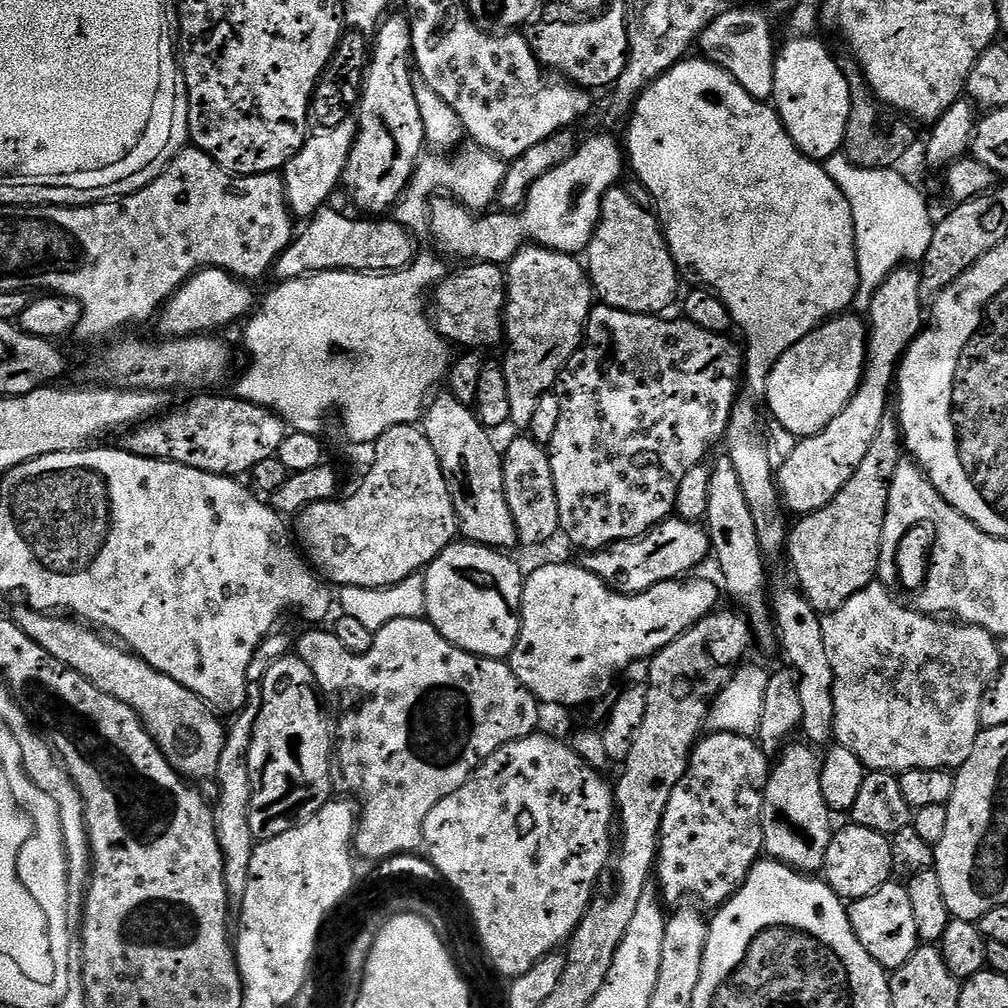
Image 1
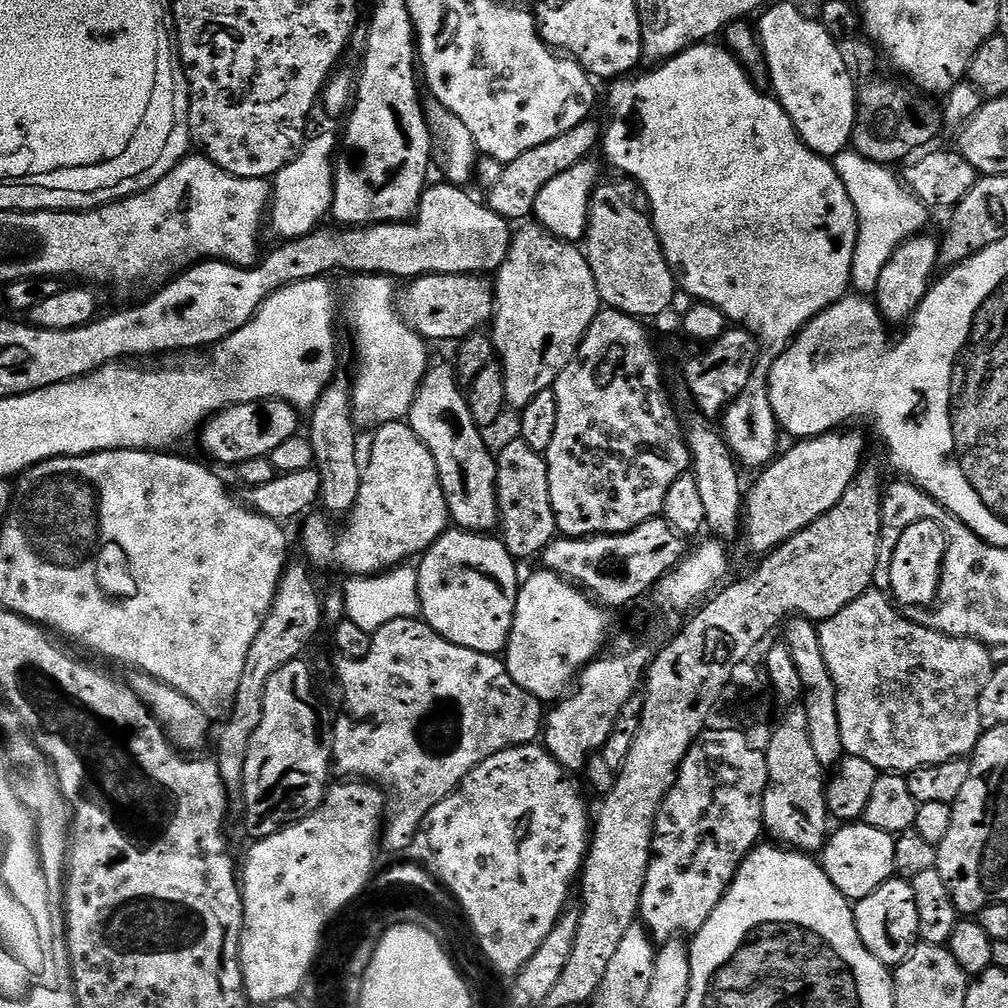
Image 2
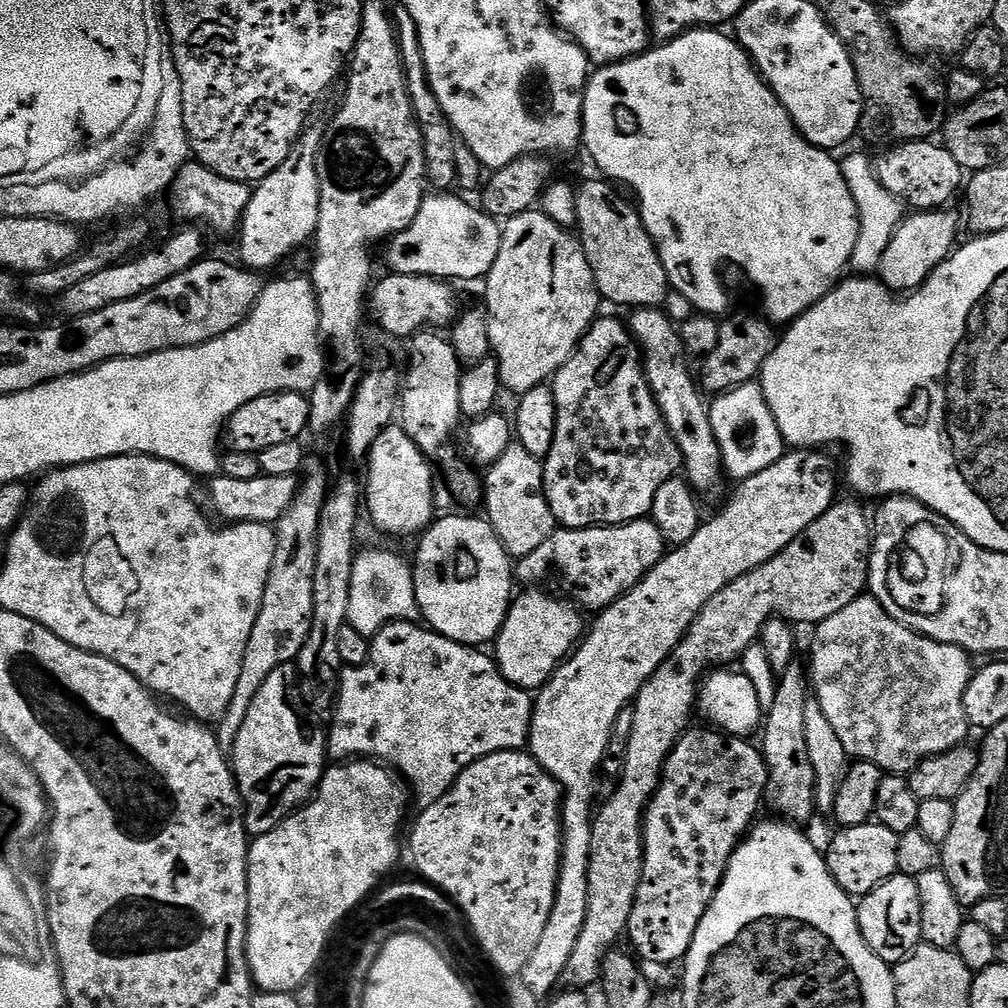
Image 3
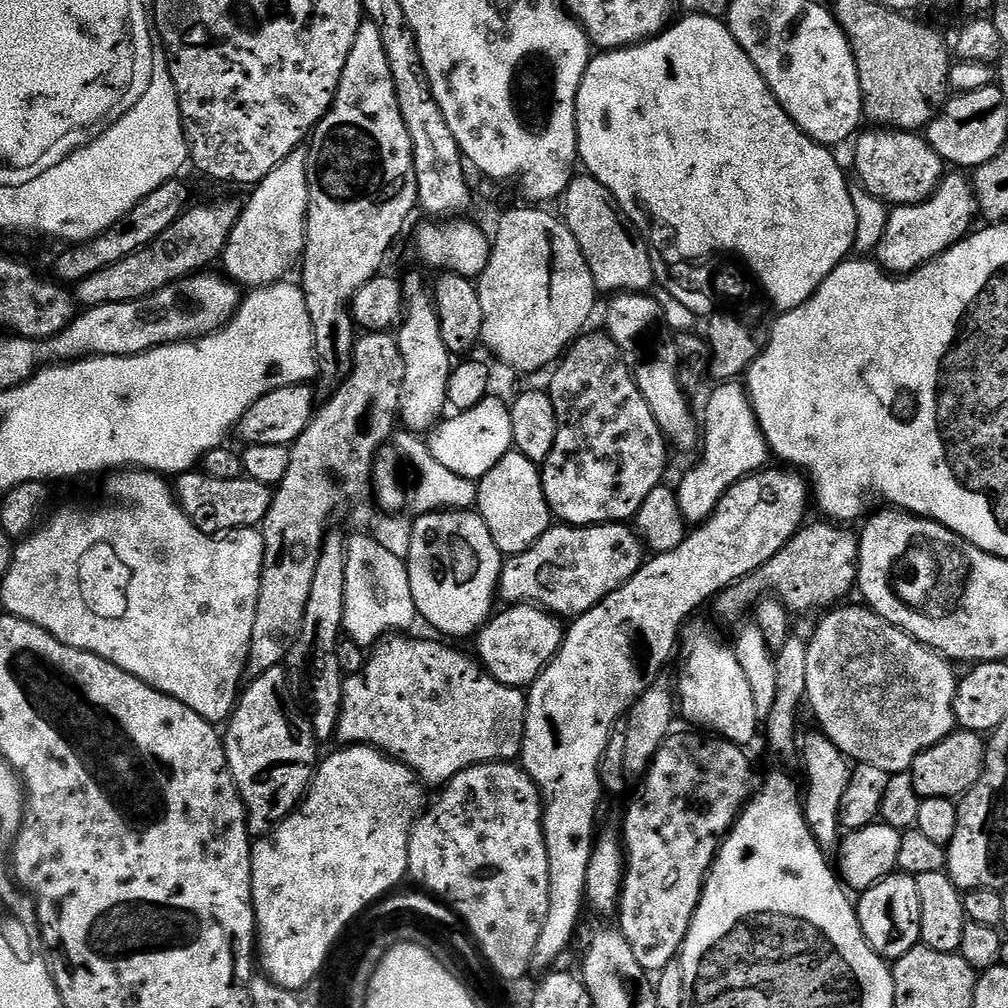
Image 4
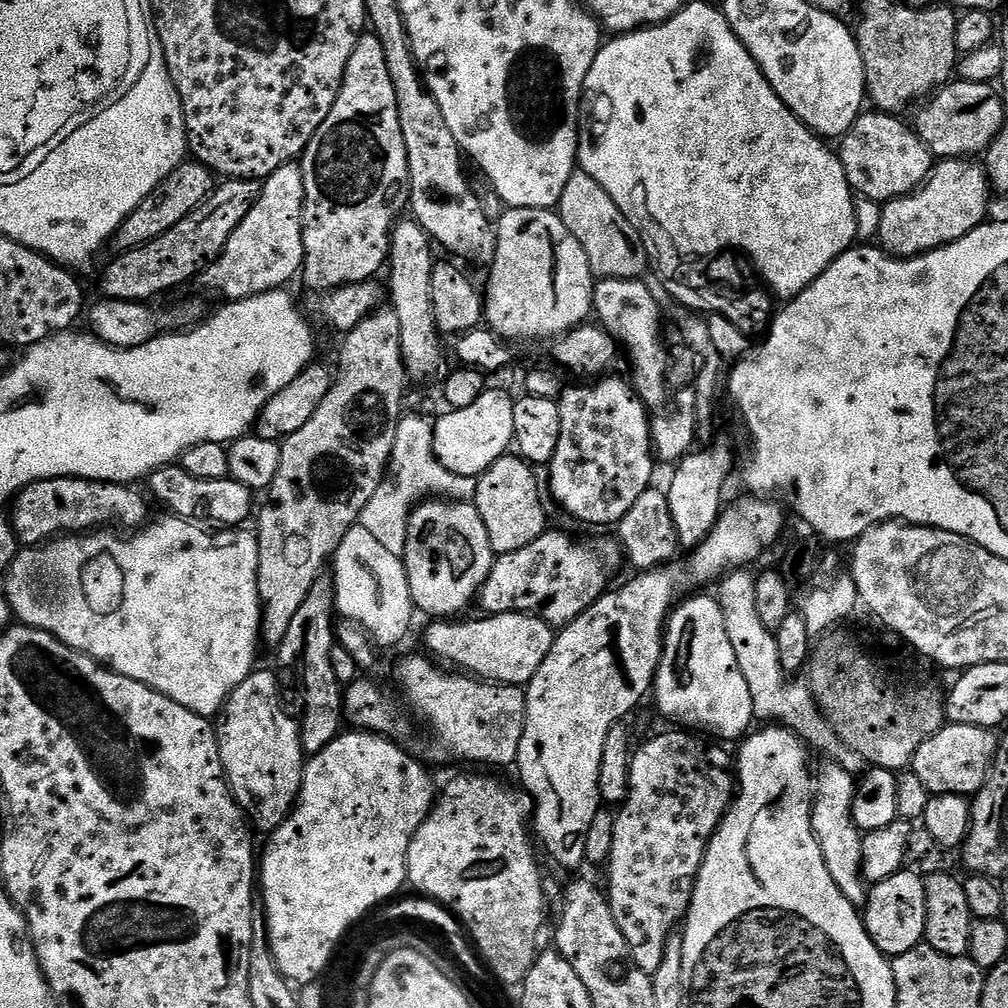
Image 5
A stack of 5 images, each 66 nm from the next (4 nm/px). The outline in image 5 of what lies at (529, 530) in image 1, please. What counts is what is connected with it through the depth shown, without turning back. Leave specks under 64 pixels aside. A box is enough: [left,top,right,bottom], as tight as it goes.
[474,454,549,556]

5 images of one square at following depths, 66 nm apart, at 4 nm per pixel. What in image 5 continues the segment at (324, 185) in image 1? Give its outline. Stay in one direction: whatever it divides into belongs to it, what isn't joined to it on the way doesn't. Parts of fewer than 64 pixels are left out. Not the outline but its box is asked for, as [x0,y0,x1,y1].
[198,163,304,301]

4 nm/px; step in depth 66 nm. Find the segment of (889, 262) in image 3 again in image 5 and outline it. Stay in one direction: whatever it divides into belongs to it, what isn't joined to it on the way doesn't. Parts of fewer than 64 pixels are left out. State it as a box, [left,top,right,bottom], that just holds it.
[879,158,993,258]

